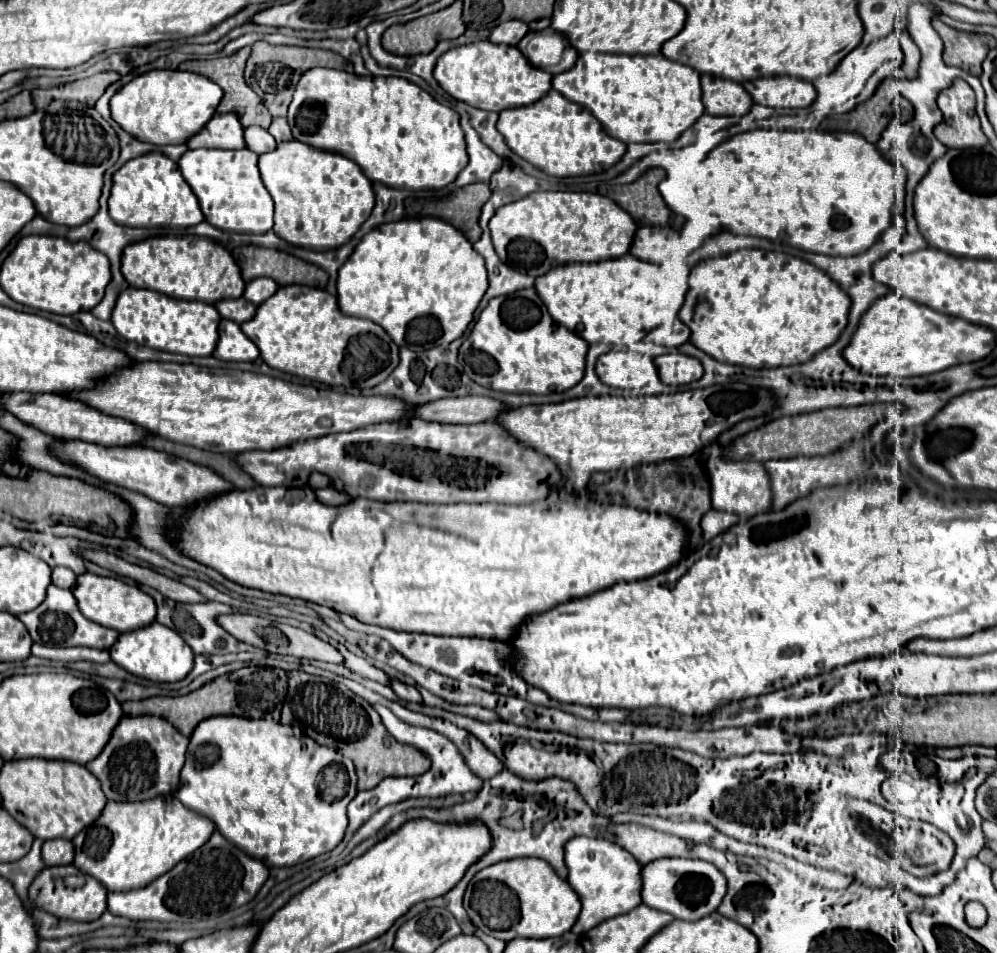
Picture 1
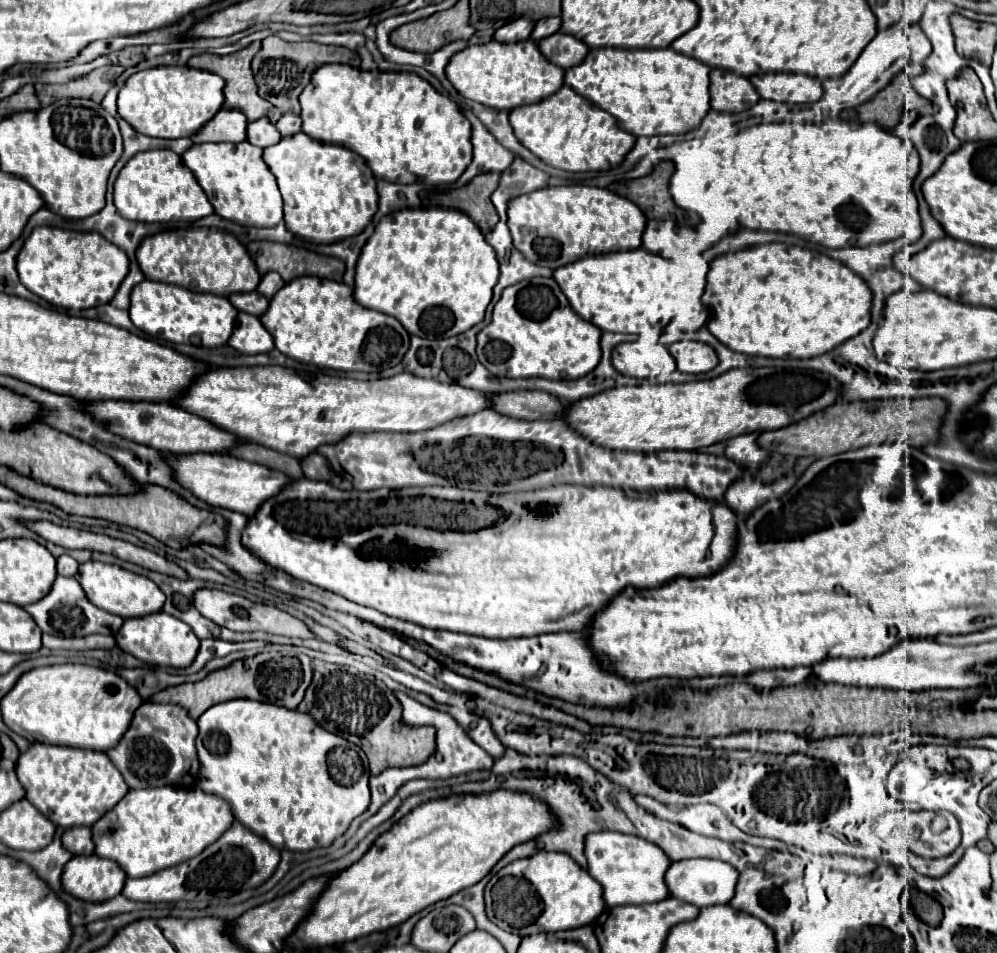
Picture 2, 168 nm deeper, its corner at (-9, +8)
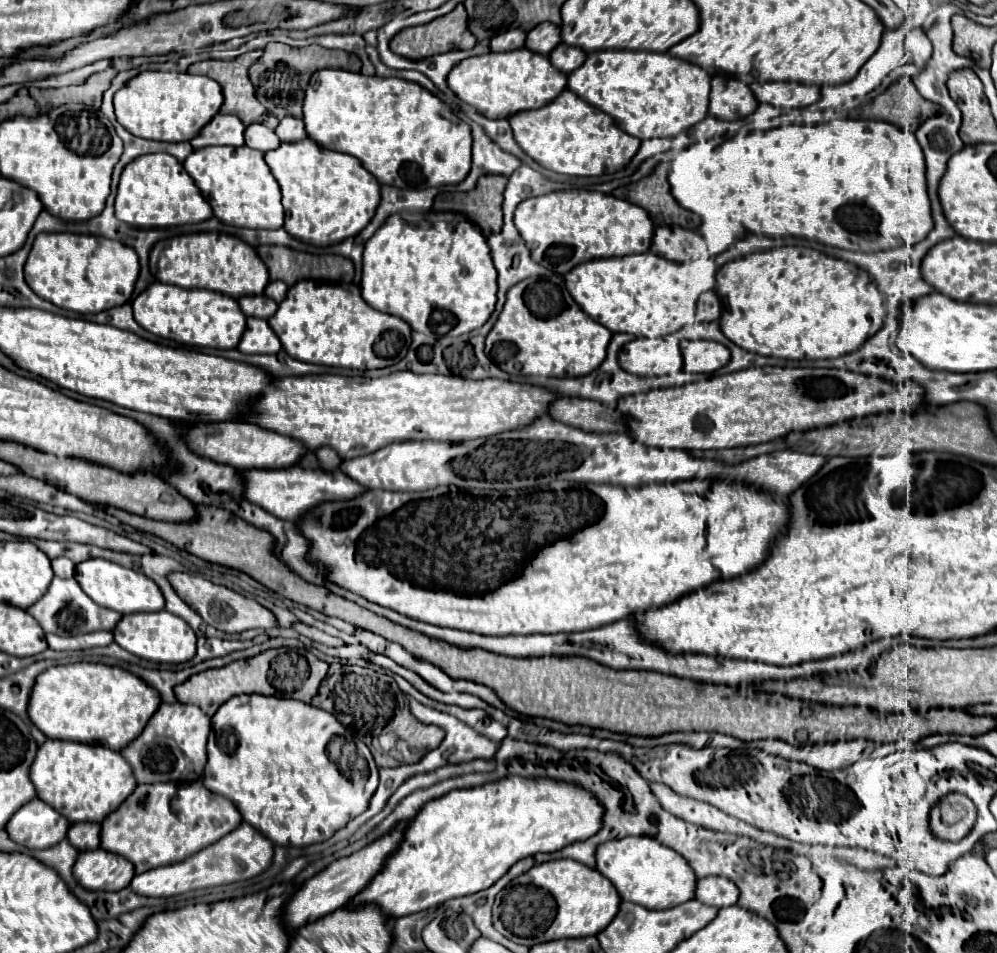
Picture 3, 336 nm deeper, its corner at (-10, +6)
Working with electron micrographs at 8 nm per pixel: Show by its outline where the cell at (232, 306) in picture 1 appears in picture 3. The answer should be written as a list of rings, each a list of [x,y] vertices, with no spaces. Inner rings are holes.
[[[248,295],[248,297],[240,297],[238,299],[244,315],[252,315],[252,317],[258,317],[258,319],[270,319],[278,305],[274,299],[266,297],[266,295]]]

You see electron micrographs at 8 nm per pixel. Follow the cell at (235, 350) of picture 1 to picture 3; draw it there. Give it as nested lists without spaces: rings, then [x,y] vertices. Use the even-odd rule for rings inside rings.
[[[248,317],[246,331],[240,339],[238,351],[242,353],[278,353],[280,351],[280,339],[270,329],[270,325],[264,319]]]

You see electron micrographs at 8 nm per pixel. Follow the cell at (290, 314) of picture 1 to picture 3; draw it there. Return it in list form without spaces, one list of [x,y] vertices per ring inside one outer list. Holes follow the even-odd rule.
[[[298,281],[286,293],[286,299],[278,305],[278,311],[268,319],[270,327],[282,341],[282,349],[304,363],[344,367],[344,369],[384,369],[396,365],[406,357],[412,329],[400,317],[380,313],[366,305],[360,297],[360,289],[352,283],[322,283],[322,281]]]

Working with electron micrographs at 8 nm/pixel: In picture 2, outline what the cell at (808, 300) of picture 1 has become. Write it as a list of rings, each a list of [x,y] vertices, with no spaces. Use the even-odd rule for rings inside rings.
[[[785,243],[719,255],[711,261],[703,293],[703,303],[711,311],[707,327],[723,345],[745,355],[791,359],[823,355],[867,329],[871,299],[869,285],[847,265]]]

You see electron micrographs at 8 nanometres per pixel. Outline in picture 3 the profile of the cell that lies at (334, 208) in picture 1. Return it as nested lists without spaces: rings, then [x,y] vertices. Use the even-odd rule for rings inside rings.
[[[302,139],[298,143],[280,143],[278,149],[272,149],[264,155],[272,175],[276,177],[276,181],[282,187],[282,205],[284,205],[284,229],[304,241],[310,243],[314,247],[328,247],[334,243],[344,241],[346,237],[358,235],[374,217],[374,211],[380,203],[380,185],[376,183],[374,175],[370,175],[362,163],[346,153],[338,153],[338,151],[330,151],[330,149],[322,149],[318,143],[314,143],[312,139]]]

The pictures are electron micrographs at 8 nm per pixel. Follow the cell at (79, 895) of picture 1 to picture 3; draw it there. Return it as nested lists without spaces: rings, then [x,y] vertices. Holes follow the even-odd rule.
[[[104,849],[80,853],[74,865],[74,879],[88,891],[120,891],[130,885],[132,877],[132,863]]]

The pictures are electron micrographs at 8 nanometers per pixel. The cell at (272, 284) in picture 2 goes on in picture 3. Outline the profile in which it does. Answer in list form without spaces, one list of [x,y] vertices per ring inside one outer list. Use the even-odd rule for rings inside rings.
[[[270,281],[264,293],[266,293],[270,299],[274,299],[276,303],[280,303],[280,301],[284,299],[284,295],[286,295],[286,289],[288,289],[286,283],[282,283],[282,281]]]

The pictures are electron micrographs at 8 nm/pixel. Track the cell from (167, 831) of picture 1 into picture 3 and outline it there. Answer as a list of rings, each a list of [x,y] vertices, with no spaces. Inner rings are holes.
[[[200,781],[138,785],[130,799],[102,821],[100,847],[126,857],[136,873],[188,859],[216,843],[240,825],[242,817],[234,803],[208,791]]]

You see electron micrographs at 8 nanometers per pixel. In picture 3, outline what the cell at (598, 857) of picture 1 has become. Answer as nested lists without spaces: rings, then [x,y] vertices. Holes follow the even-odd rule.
[[[624,837],[598,845],[596,869],[612,881],[622,901],[638,903],[646,909],[670,909],[694,899],[696,875],[686,859],[650,837]]]

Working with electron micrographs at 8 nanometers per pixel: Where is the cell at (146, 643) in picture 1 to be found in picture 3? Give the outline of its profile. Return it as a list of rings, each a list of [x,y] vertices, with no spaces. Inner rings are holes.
[[[166,609],[158,611],[158,613],[124,615],[120,619],[118,627],[114,629],[114,641],[122,649],[130,651],[132,655],[146,659],[146,661],[154,661],[154,663],[176,665],[176,663],[186,663],[196,655],[196,633],[192,631],[192,627],[184,619],[168,613]]]

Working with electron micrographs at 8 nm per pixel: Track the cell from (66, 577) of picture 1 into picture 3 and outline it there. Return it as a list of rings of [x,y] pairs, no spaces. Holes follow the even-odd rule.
[[[56,557],[56,559],[52,561],[54,575],[56,575],[56,577],[62,577],[62,579],[74,577],[74,567],[76,567],[76,565],[74,565],[70,559],[66,559],[66,557]]]

